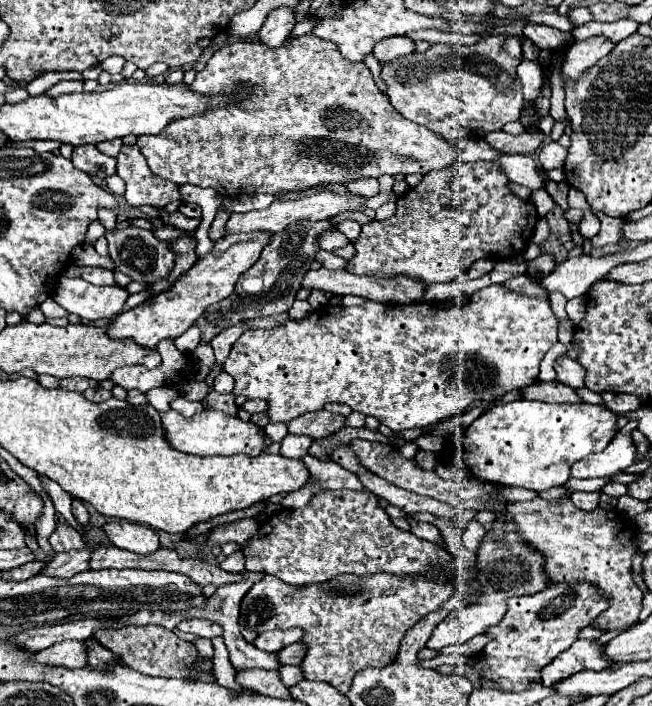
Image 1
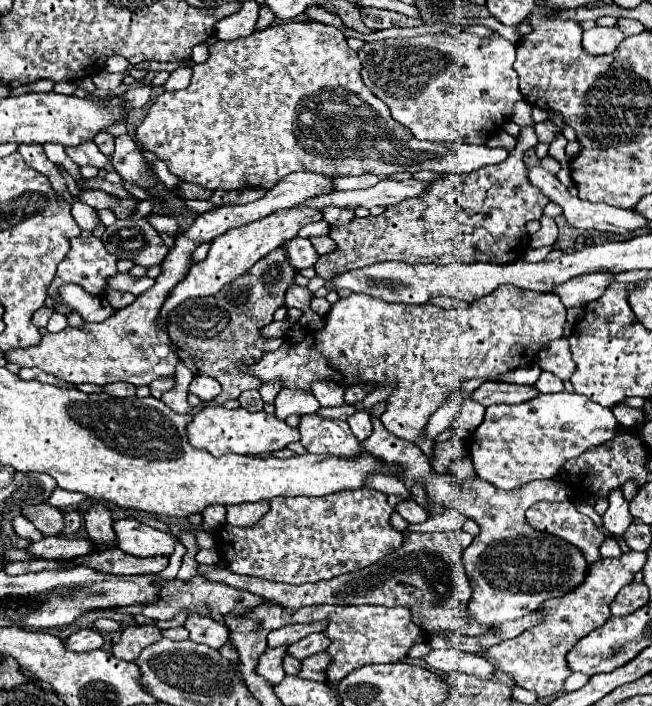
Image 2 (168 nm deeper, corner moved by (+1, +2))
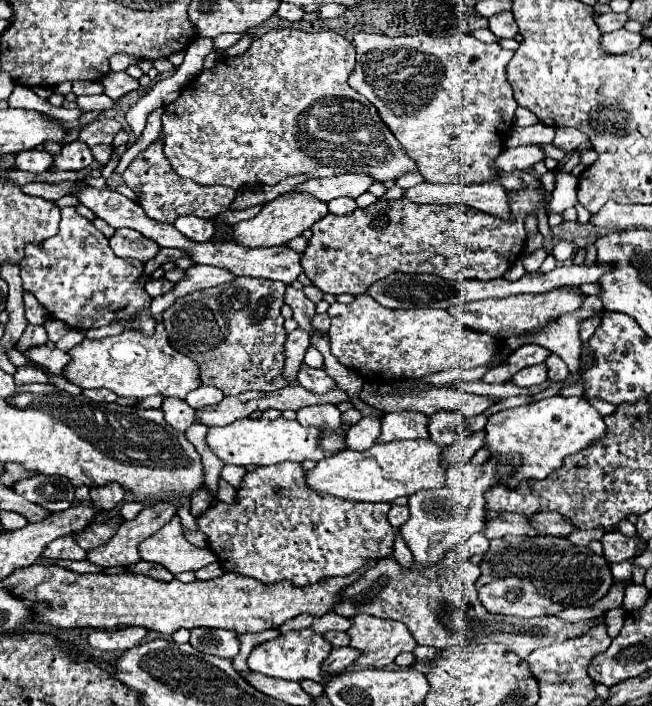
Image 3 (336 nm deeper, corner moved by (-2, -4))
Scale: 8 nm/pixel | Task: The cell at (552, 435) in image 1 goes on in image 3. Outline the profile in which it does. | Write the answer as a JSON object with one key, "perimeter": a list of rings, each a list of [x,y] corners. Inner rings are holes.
{"perimeter":[[[556,395],[490,415],[486,423],[486,445],[490,453],[500,455],[500,481],[516,487],[524,479],[546,479],[560,467],[566,455],[588,447],[604,437],[604,433],[602,415],[584,397]]]}

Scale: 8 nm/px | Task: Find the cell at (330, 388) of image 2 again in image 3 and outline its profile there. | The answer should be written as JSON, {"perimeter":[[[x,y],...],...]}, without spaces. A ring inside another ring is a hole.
{"perimeter":[[[306,363],[300,365],[296,381],[312,393],[326,393],[328,387],[336,387],[336,381],[324,369],[314,369],[314,367],[308,367]]]}

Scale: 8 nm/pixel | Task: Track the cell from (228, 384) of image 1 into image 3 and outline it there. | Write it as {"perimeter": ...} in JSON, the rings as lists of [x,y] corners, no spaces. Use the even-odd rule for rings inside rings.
{"perimeter":[[[198,387],[194,391],[188,393],[186,397],[186,403],[192,407],[192,409],[200,409],[200,407],[206,407],[206,405],[214,405],[214,403],[220,403],[224,399],[224,395],[216,389],[216,387]]]}

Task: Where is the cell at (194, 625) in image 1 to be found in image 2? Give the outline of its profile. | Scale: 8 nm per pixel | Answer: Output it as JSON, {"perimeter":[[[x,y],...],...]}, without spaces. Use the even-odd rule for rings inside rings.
{"perimeter":[[[189,615],[185,621],[185,629],[191,633],[189,639],[193,643],[203,643],[203,645],[209,645],[213,649],[219,649],[229,637],[229,629],[225,625],[215,623],[211,617]]]}

